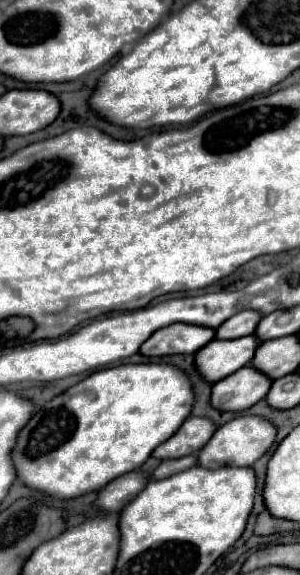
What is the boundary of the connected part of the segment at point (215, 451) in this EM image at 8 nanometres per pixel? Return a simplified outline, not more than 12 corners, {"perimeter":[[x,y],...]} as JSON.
{"perimeter":[[259,415],[221,425],[199,451],[201,467],[249,467],[275,441]]}

